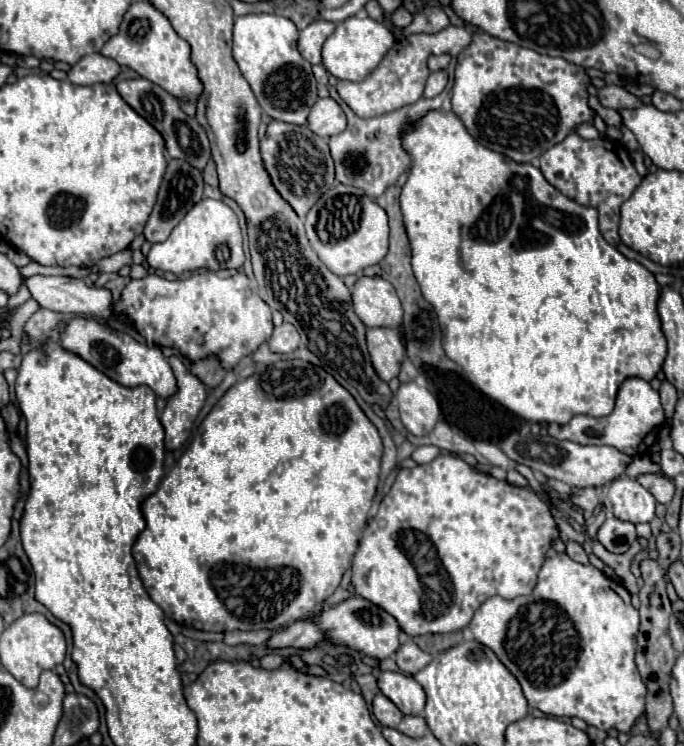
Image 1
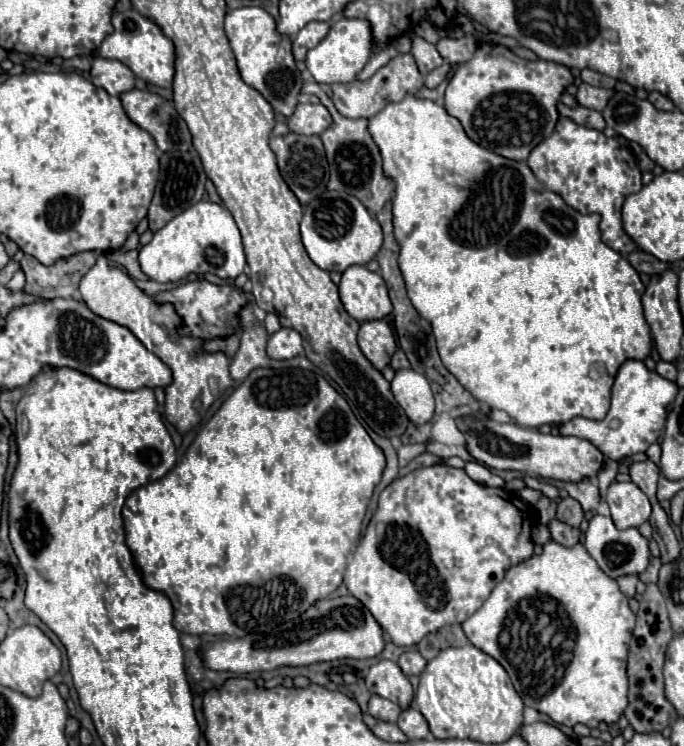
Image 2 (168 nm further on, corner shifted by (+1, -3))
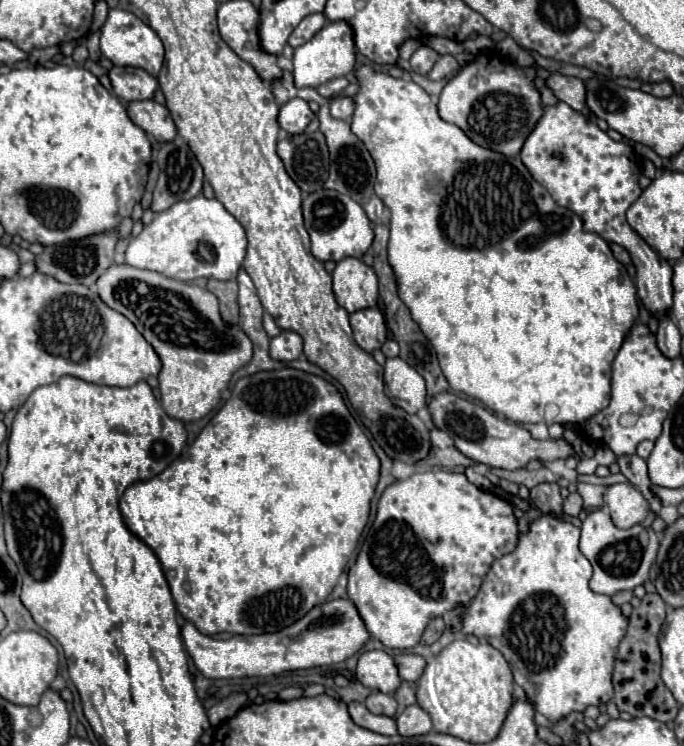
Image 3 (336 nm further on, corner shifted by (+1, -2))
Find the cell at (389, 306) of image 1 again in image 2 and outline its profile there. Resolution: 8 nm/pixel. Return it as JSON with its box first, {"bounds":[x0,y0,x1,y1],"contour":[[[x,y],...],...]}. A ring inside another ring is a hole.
{"bounds":[338,265,392,321],"contour":[[[362,265],[348,267],[342,273],[338,289],[344,309],[356,321],[384,319],[392,311],[384,279]]]}

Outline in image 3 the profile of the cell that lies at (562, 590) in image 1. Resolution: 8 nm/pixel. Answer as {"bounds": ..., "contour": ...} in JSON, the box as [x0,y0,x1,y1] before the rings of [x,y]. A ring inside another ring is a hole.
{"bounds":[462,514,628,724],"contour":[[[544,514],[530,524],[530,532],[520,536],[514,552],[498,558],[476,598],[466,606],[462,634],[486,640],[500,650],[512,668],[514,682],[526,694],[528,702],[544,714],[552,724],[570,712],[584,712],[588,706],[604,706],[614,696],[612,670],[616,662],[618,642],[626,636],[628,616],[606,594],[590,590],[590,560],[578,550],[580,528],[560,518]]]}

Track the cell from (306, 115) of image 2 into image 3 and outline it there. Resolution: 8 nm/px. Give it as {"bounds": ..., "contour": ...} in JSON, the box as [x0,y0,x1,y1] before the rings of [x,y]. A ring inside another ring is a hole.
{"bounds":[278,98,316,134],"contour":[[[292,98],[290,102],[286,102],[280,108],[278,114],[278,124],[282,130],[290,132],[290,134],[302,134],[304,128],[312,122],[316,114],[310,110],[308,102],[302,98]]]}

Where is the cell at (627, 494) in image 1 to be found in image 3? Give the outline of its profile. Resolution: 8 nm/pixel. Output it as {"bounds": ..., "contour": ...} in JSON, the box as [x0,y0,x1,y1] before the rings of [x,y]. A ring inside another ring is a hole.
{"bounds":[604,482,650,528],"contour":[[[630,482],[608,486],[604,500],[608,504],[612,522],[618,528],[630,528],[634,524],[640,524],[650,512],[646,498]]]}

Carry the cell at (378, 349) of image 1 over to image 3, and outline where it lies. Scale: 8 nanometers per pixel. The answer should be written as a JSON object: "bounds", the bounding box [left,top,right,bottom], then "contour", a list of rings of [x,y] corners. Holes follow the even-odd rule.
{"bounds":[350,308,388,352],"contour":[[[366,308],[350,314],[350,326],[354,330],[356,344],[366,352],[382,348],[382,344],[388,338],[386,322],[378,308]]]}

